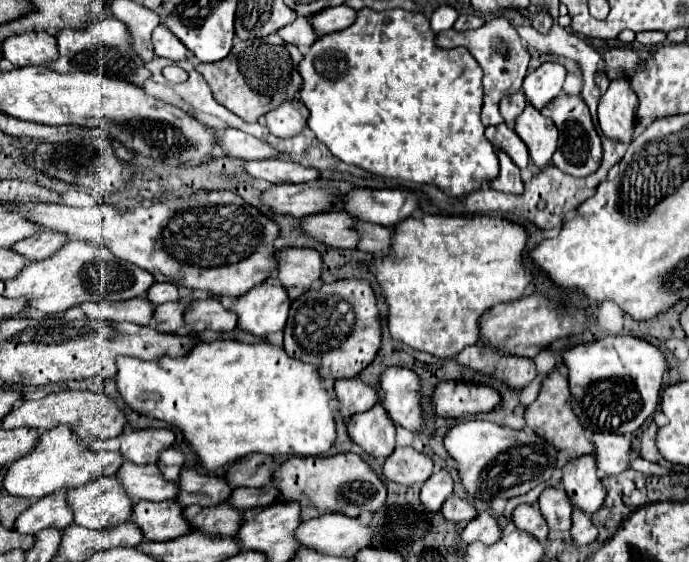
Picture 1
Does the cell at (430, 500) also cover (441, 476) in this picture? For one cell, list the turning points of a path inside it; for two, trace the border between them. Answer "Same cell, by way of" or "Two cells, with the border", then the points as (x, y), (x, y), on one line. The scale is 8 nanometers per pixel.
Same cell, by way of (432, 488)

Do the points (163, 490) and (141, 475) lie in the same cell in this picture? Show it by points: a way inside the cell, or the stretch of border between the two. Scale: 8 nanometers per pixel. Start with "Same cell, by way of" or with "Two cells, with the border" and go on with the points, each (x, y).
Same cell, by way of (147, 491)

